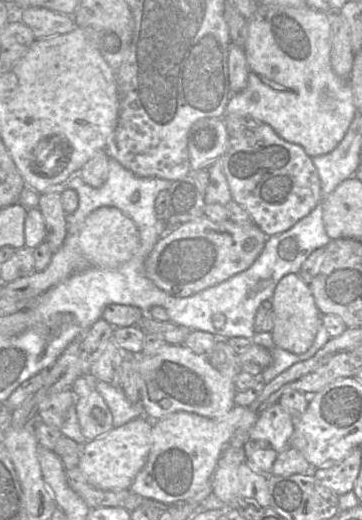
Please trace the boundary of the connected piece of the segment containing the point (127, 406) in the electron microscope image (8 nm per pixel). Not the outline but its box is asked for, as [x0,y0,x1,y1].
[94,381,145,427]

